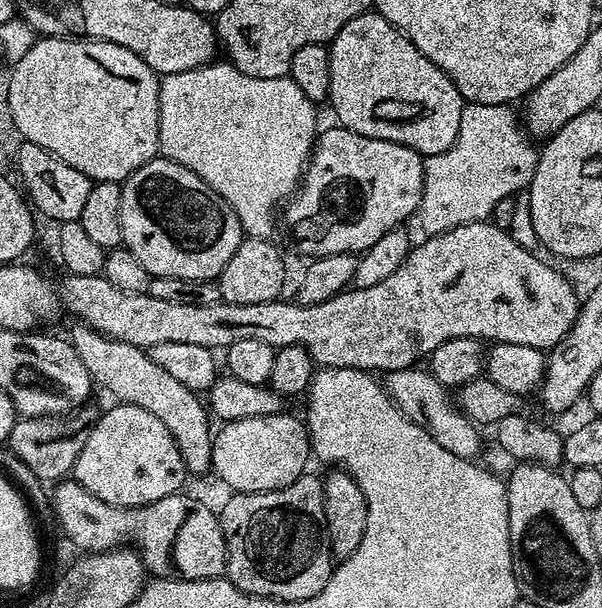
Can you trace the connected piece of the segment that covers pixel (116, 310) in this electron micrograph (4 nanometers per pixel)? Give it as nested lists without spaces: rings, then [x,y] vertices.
[[[485,221],[462,225],[441,235],[429,235],[423,241],[425,243],[417,242],[409,250],[406,261],[398,265],[386,281],[369,287],[353,286],[309,307],[299,301],[262,305],[234,305],[223,301],[214,305],[177,305],[175,301],[158,301],[158,297],[150,297],[147,293],[126,293],[110,285],[103,274],[94,277],[68,275],[64,299],[68,302],[69,313],[77,315],[83,326],[92,327],[107,339],[126,341],[126,345],[147,349],[163,345],[166,341],[178,341],[226,349],[234,345],[234,341],[255,337],[257,341],[266,341],[266,345],[277,349],[290,345],[304,347],[310,353],[313,364],[321,368],[353,367],[369,373],[415,367],[427,360],[438,345],[454,337],[551,349],[564,340],[566,333],[570,333],[580,312],[581,296],[576,296],[571,281],[562,272],[543,263],[536,251],[522,249],[522,245],[518,245],[508,231]]]

